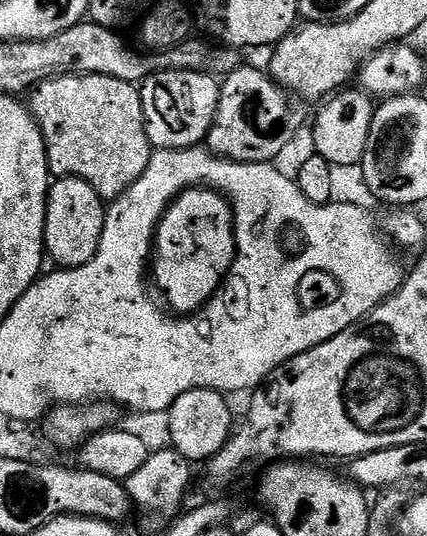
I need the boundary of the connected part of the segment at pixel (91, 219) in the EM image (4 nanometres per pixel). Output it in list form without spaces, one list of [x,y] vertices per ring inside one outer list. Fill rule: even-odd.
[[[64,176],[50,185],[47,193],[47,225],[43,231],[46,255],[52,265],[59,268],[85,266],[101,242],[107,209],[105,202],[89,186],[89,182],[78,180],[76,176]]]

